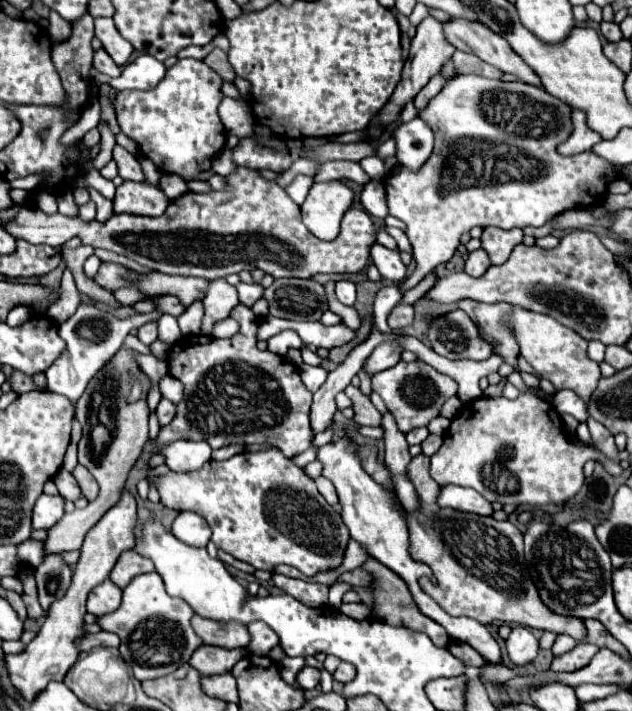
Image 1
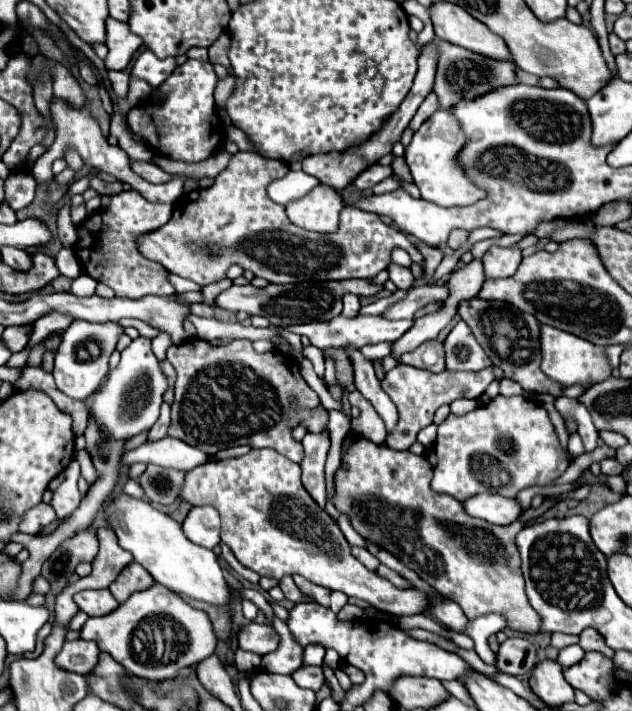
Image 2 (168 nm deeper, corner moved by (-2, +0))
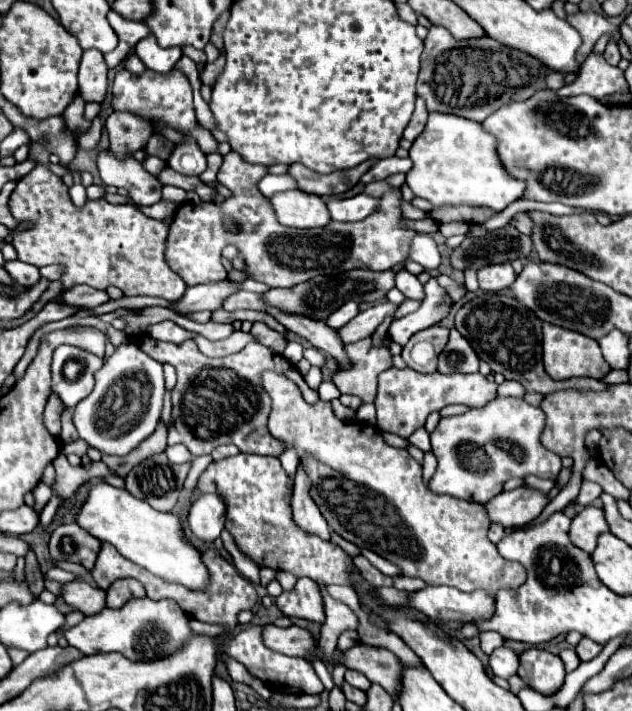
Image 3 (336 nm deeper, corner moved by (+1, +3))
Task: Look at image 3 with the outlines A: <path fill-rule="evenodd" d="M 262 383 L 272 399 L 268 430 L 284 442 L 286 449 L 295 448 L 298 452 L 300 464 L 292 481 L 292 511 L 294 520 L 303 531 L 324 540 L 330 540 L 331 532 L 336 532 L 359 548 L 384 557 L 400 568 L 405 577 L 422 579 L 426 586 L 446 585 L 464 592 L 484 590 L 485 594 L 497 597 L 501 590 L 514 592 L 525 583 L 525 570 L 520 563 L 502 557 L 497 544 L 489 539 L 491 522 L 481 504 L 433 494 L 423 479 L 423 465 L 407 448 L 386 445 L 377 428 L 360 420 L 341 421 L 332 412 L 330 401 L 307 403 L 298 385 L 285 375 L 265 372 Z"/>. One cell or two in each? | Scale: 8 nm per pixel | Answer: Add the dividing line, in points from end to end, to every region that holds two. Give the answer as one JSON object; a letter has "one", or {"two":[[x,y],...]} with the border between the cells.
{"A":{"two":[[300,462],[311,481],[310,496],[331,531]]}}

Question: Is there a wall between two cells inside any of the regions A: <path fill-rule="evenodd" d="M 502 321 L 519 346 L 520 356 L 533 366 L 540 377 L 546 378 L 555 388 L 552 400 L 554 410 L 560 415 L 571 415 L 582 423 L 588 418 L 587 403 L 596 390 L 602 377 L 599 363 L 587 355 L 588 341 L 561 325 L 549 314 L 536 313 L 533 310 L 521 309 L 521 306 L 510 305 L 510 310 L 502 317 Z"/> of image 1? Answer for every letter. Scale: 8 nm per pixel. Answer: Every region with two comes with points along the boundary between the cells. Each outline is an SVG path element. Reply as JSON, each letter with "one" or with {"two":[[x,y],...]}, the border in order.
{"A":{"two":[[556,391],[558,389],[570,388],[586,404]]}}

